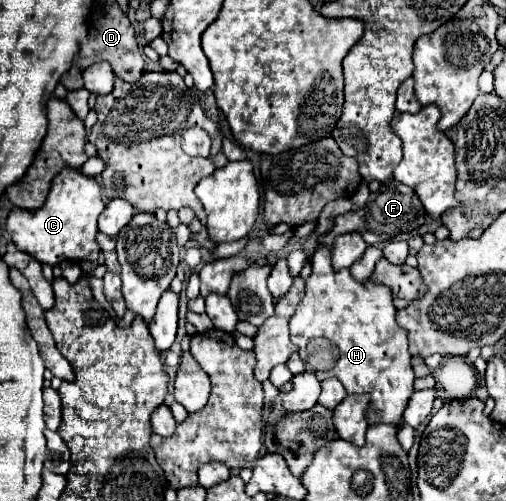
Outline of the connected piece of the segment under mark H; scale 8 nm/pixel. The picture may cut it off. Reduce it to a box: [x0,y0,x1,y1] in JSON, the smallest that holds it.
[289,246,415,426]

